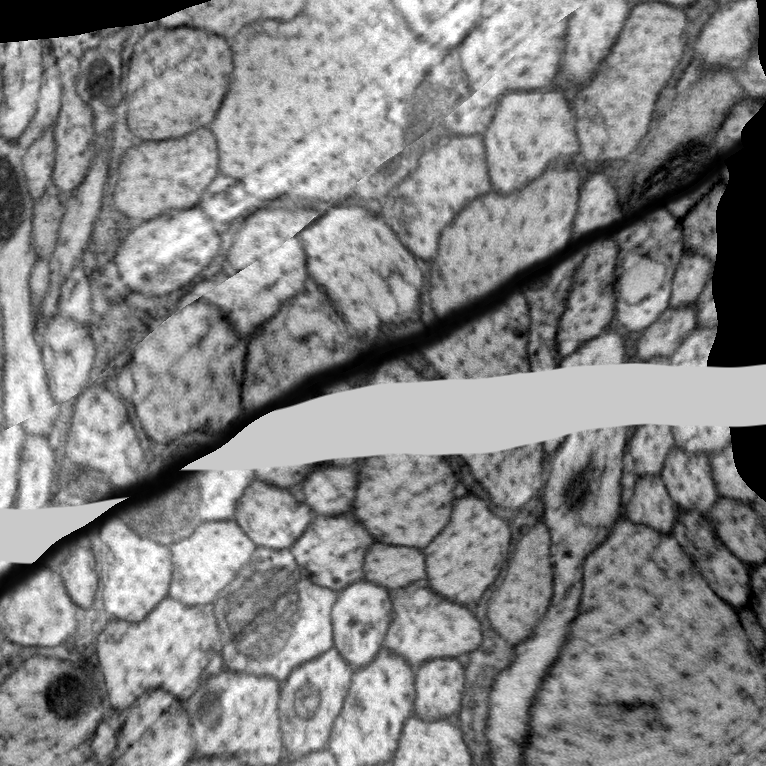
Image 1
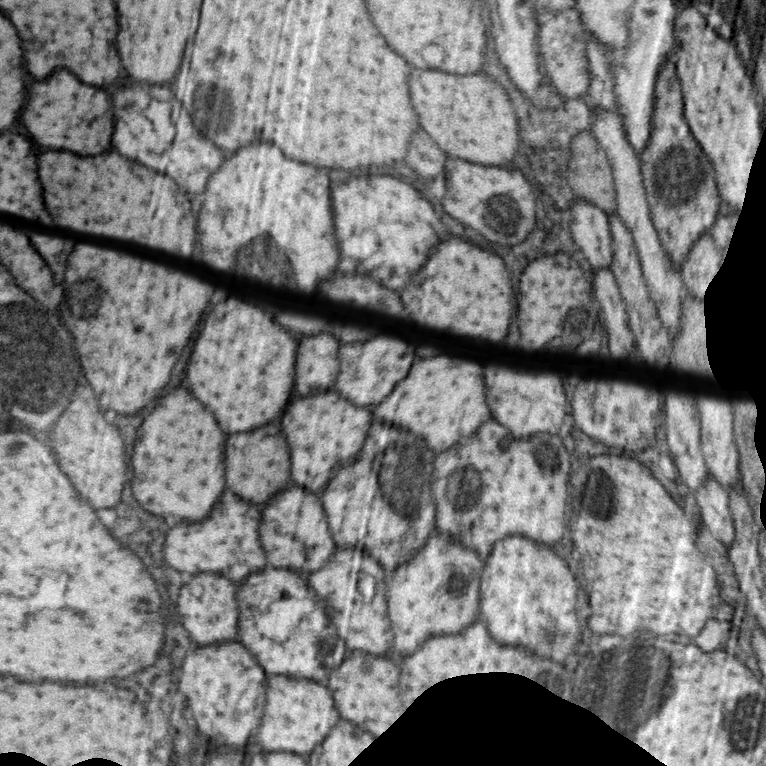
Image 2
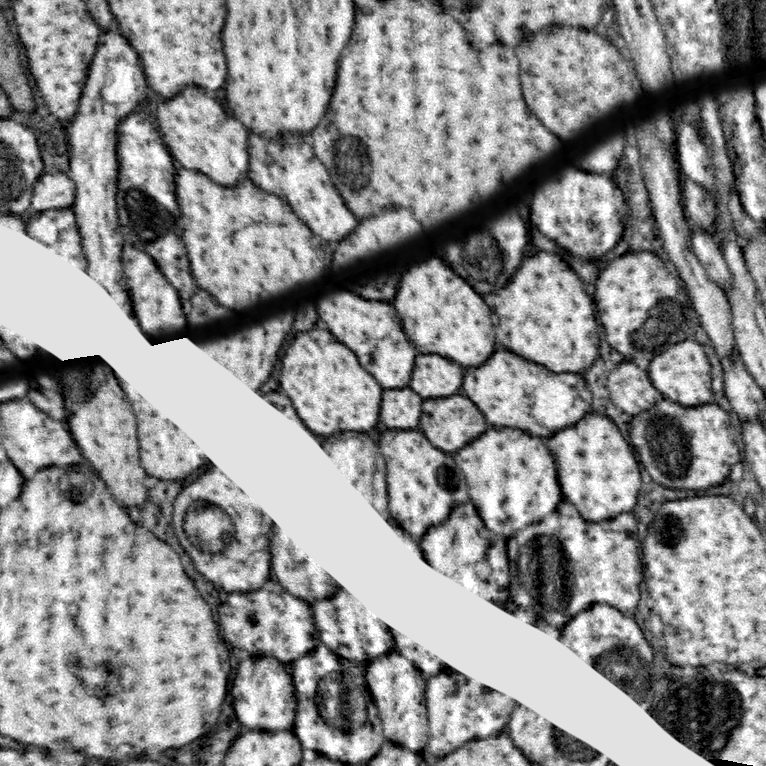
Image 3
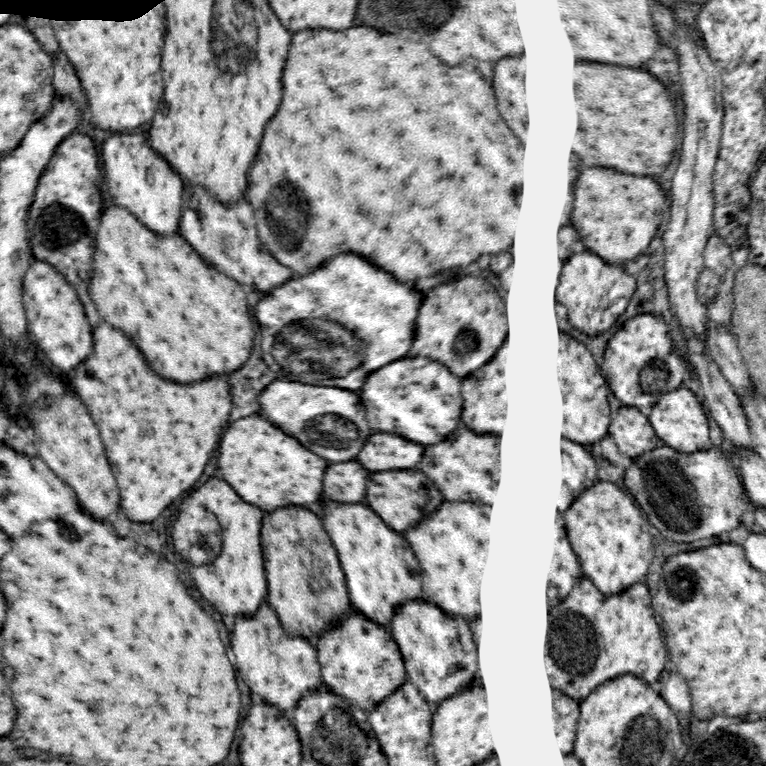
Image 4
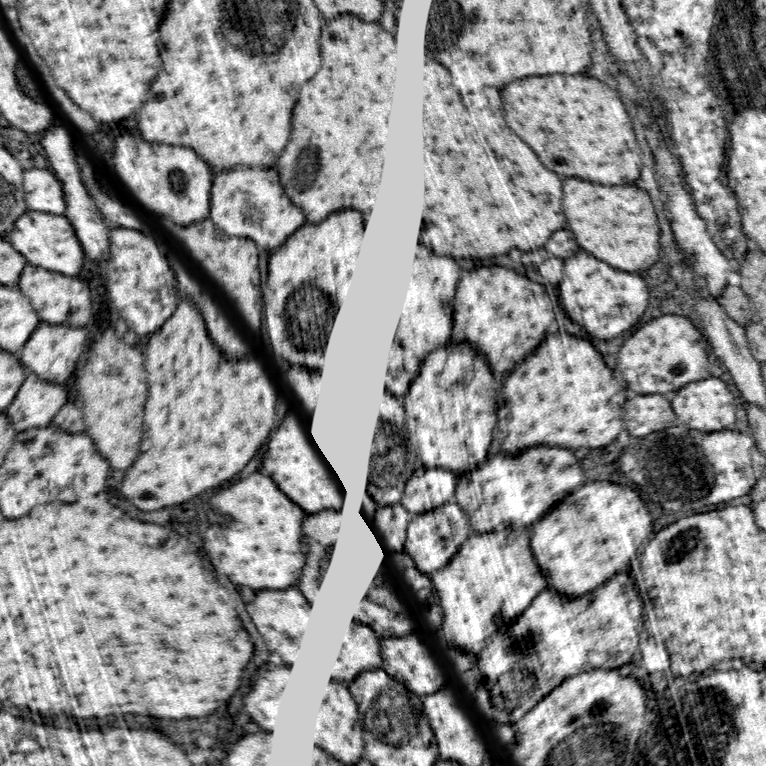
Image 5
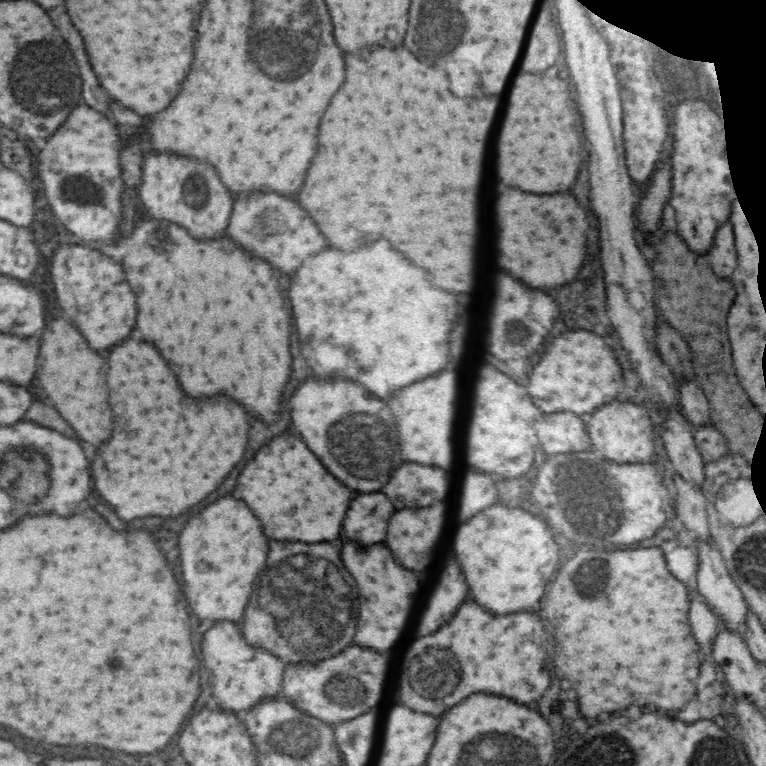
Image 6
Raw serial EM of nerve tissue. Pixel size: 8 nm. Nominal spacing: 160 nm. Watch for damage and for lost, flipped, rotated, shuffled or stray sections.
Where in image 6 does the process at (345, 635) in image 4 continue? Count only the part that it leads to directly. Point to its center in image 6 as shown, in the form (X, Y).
(339, 689)

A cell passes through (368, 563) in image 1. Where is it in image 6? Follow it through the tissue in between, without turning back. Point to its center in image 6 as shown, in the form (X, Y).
(299, 611)

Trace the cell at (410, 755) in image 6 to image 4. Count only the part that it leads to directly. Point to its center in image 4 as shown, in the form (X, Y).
(468, 729)

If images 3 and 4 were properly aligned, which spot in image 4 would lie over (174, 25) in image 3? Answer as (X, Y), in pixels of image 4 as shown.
(126, 52)

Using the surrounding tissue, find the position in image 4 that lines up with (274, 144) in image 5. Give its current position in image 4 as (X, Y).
(249, 200)

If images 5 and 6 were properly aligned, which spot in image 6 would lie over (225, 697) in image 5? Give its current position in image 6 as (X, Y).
(170, 727)

